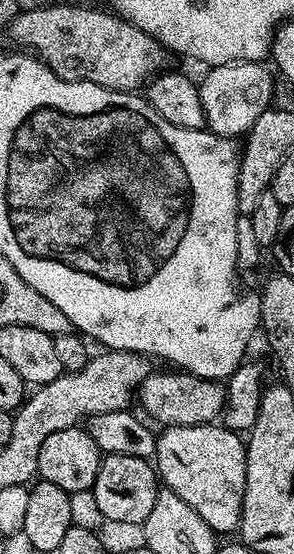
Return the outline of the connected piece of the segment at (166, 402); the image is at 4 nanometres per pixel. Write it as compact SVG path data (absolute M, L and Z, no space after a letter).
M151 371L147 379L135 394L136 400L141 401L145 408L146 418L154 417L158 426L168 427L178 425L207 425L216 422L225 411L226 386L220 381L212 381L206 377L196 377L194 373L184 371L169 371L173 373L157 373Z

